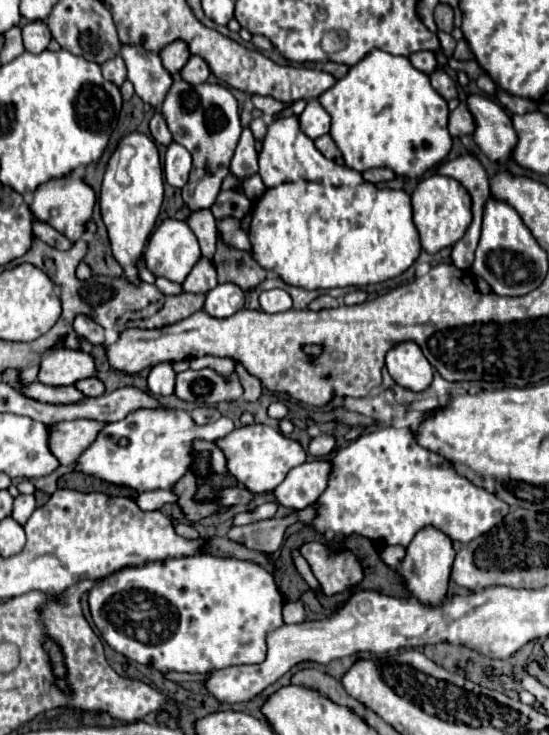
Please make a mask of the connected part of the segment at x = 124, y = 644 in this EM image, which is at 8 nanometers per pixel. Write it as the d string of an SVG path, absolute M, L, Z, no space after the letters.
M190 555L190 557L180 557L180 559L164 559L164 561L156 561L156 563L146 563L142 567L128 567L124 571L112 573L110 577L102 579L90 593L88 593L88 603L90 603L90 613L94 619L94 625L100 629L100 635L104 637L104 641L118 653L122 653L124 657L150 665L162 673L168 671L178 671L178 673L210 673L214 669L224 669L224 667L232 667L232 665L256 665L264 661L264 655L268 651L266 645L266 635L268 631L274 631L276 627L282 627L282 605L284 599L278 593L276 585L274 585L274 577L268 569L264 569L262 565L254 563L254 561L242 561L242 559L232 559L232 557L214 557L214 555Z

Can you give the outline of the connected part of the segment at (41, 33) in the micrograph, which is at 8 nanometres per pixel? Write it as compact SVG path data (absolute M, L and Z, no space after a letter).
M30 21L22 27L24 49L30 53L42 53L50 43L50 31L44 21Z

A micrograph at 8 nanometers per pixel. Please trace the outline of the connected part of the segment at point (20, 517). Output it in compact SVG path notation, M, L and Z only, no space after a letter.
M18 495L14 499L14 509L12 509L12 517L24 525L28 521L28 517L32 515L32 511L36 509L36 503L34 503L34 495Z

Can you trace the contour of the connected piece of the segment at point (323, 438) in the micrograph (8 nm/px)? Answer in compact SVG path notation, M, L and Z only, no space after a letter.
M318 435L312 439L312 443L308 445L308 453L314 457L326 457L332 449L334 449L334 437L332 435Z

